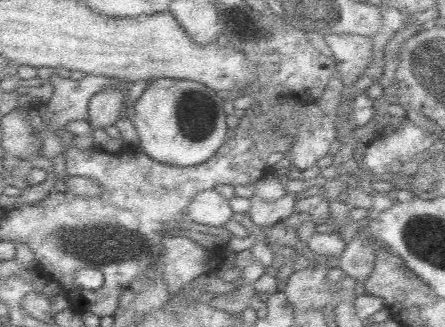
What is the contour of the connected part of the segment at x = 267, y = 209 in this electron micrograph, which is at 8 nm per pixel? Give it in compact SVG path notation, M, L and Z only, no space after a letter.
M285 194L275 202L265 202L259 197L250 198L251 206L248 209L250 219L261 229L269 228L289 217L295 209L294 194Z

